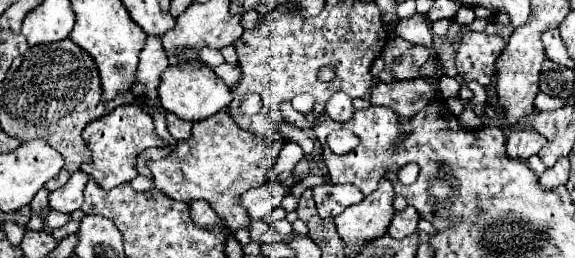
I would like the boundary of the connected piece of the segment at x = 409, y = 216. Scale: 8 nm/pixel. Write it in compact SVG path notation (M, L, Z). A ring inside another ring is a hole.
M408 206L402 212L396 212L390 226L388 226L388 234L396 240L402 240L406 236L410 236L412 232L416 232L416 224L420 220L420 214L416 212L416 208Z

